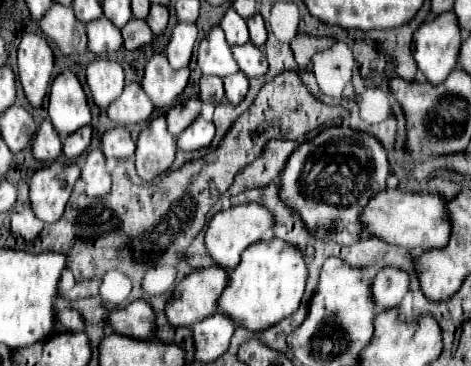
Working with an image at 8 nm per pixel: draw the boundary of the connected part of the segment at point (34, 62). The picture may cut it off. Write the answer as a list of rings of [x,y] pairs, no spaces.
[[[23,34],[19,44],[19,80],[31,106],[41,106],[53,76],[53,50],[41,34]]]

